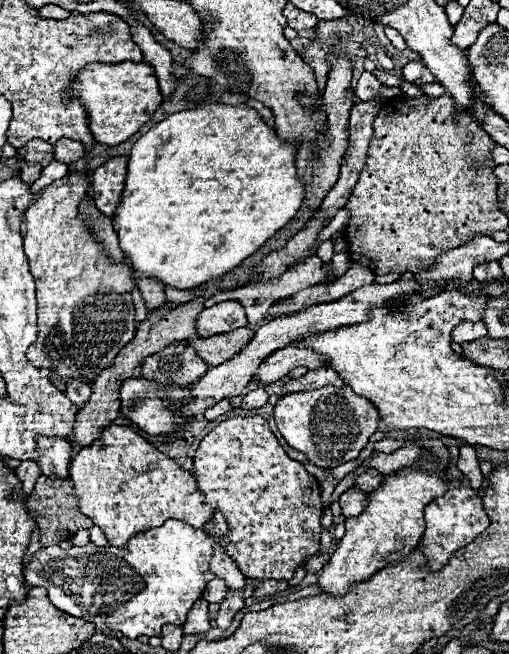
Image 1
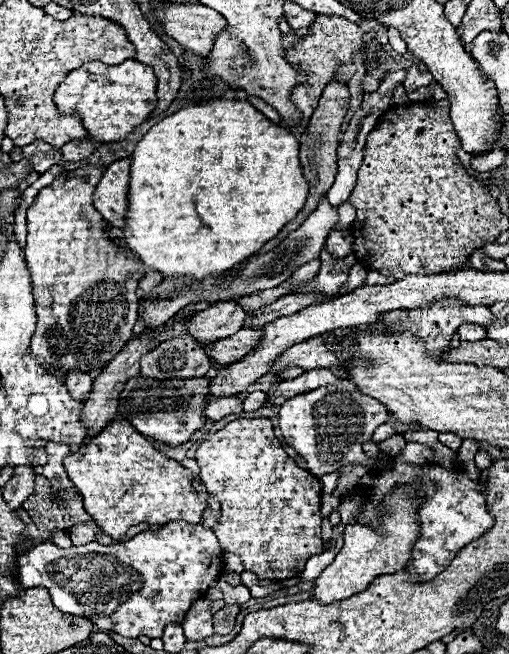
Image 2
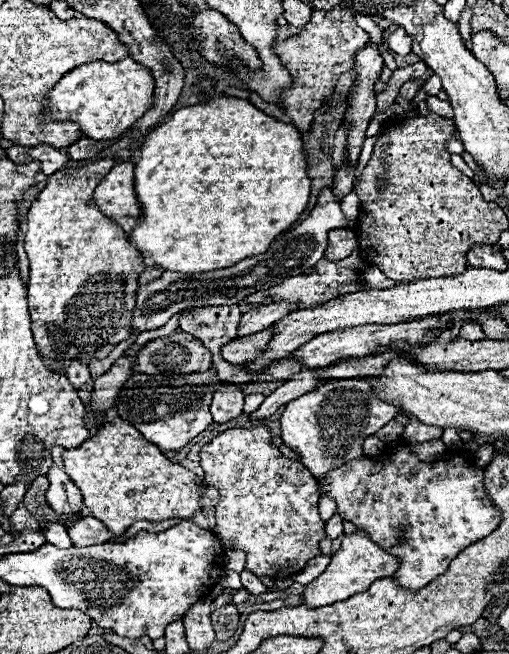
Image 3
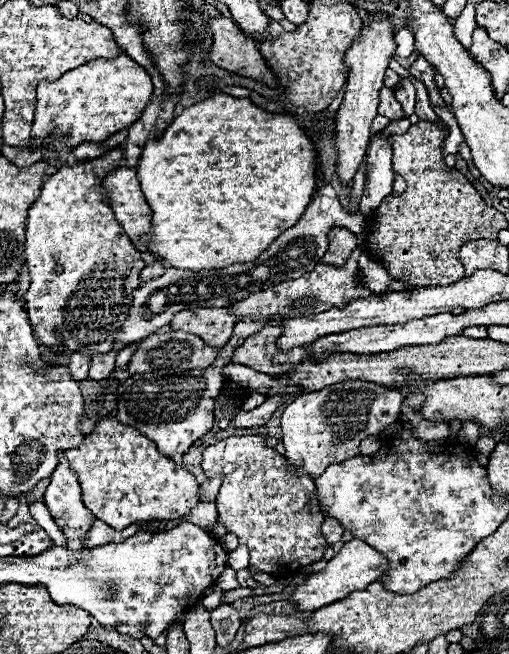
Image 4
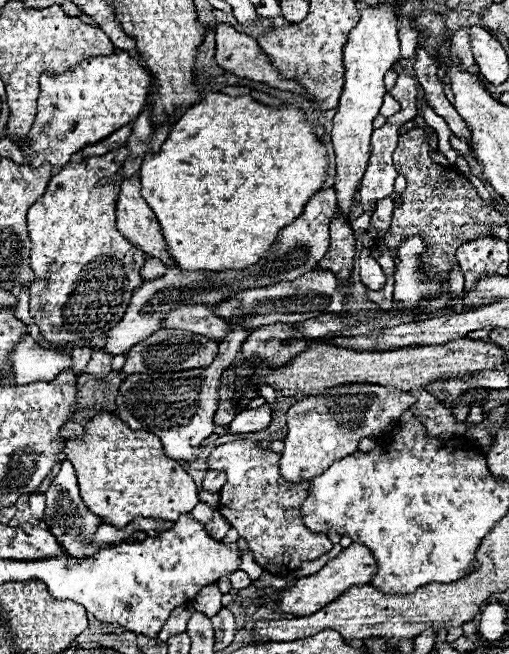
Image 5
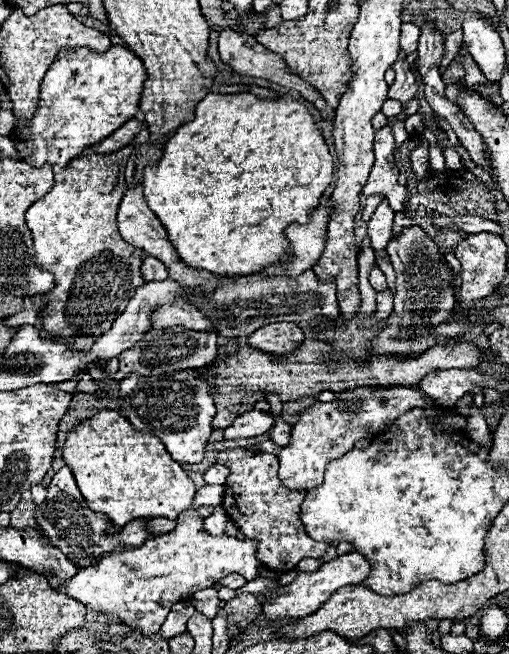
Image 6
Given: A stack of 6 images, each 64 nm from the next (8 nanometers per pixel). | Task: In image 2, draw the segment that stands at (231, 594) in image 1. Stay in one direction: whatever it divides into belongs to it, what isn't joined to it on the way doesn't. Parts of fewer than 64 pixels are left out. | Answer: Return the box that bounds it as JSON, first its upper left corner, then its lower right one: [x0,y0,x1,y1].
[214,604,240,634]

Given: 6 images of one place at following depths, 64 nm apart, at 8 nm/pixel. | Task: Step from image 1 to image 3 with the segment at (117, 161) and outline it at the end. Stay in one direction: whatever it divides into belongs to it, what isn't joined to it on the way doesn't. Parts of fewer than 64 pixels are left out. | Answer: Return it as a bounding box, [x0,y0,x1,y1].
[94,162,140,232]

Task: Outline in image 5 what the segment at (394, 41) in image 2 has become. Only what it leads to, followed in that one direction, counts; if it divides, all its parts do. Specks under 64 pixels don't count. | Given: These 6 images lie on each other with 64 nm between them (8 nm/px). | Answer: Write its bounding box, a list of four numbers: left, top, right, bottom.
[398,26,416,58]

